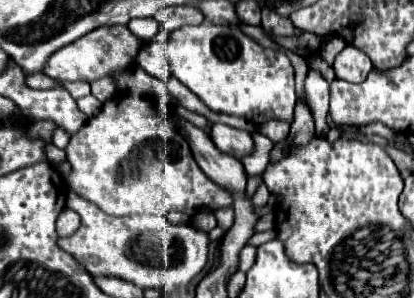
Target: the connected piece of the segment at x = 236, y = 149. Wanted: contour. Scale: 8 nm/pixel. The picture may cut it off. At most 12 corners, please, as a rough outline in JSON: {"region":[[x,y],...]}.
{"region":[[211,124],[209,136],[235,158],[253,150],[251,134]]}

